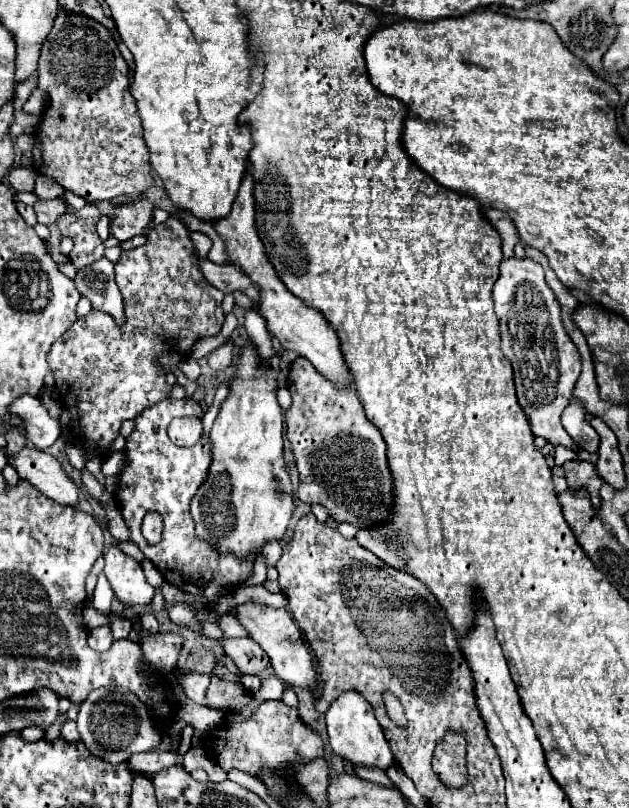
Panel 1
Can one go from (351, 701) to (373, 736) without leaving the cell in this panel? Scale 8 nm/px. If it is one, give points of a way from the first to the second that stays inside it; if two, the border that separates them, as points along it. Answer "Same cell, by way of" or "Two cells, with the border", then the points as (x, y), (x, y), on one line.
Same cell, by way of (366, 722), (373, 735)

